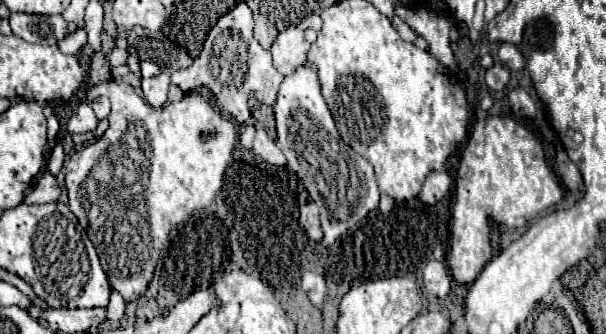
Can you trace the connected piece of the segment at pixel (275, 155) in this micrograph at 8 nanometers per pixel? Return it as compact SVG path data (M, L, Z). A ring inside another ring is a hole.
M257 125L257 135L255 135L255 143L253 143L253 153L259 155L263 161L267 161L269 165L275 167L283 167L285 165L285 155L281 153L281 149L275 145L275 141L271 141L267 137L267 133L263 131L261 125Z

